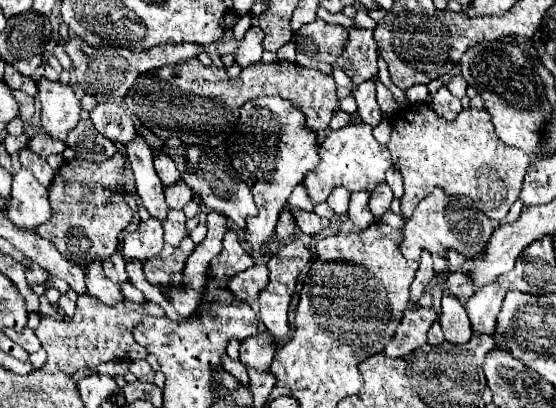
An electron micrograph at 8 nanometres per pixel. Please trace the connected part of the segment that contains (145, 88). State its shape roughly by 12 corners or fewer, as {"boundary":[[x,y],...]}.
{"boundary":[[196,58],[140,74],[126,106],[162,140],[216,148],[260,94],[300,104],[314,132],[334,78],[278,60]]}

